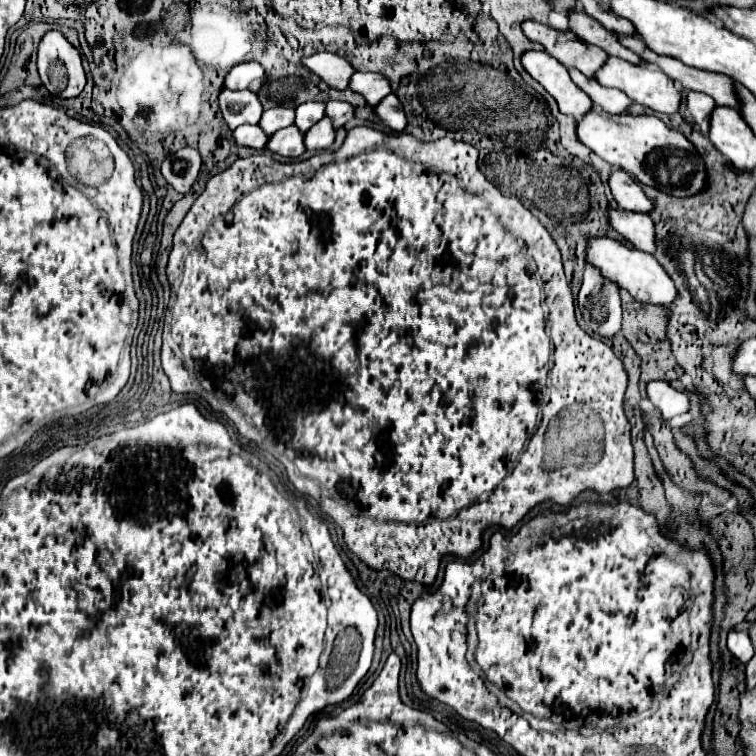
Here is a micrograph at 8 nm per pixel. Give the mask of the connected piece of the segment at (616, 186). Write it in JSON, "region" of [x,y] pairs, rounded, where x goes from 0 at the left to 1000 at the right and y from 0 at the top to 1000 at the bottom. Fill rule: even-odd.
{"region":[[[811,226],[806,237],[808,255],[821,276],[843,279],[843,282],[861,282],[864,271],[845,247],[845,242],[827,226]]]}

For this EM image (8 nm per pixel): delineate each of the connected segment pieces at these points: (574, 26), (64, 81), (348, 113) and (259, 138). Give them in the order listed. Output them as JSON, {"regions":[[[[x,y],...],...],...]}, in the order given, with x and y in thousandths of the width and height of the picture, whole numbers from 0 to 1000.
{"regions":[[[[755,17],[753,30],[755,30],[755,41],[766,52],[771,52],[771,54],[776,54],[782,60],[795,62],[808,75],[819,75],[819,78],[832,81],[837,86],[845,86],[851,81],[845,73],[840,73],[829,62],[824,62],[813,44],[798,38],[798,33],[792,33],[792,28],[787,28],[784,22],[776,22],[776,17]]],[[[75,38],[57,46],[49,70],[49,89],[57,112],[83,131],[102,128],[115,110],[107,70]]],[[[433,134],[433,155],[440,157],[443,171],[454,168],[462,157],[467,157],[470,152],[470,142],[464,136],[456,134]]],[[[319,165],[316,171],[308,173],[308,184],[316,192],[327,192],[335,197],[351,197],[353,192],[353,176],[348,176],[343,165]]]]}

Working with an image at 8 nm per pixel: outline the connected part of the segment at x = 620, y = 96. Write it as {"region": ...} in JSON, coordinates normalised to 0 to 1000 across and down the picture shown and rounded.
{"region":[[[753,91],[753,99],[755,104],[761,107],[761,112],[766,112],[779,128],[782,134],[795,142],[798,147],[803,149],[811,149],[811,152],[819,152],[819,149],[832,149],[832,142],[835,142],[835,131],[819,120],[819,118],[806,118],[806,115],[798,115],[792,112],[787,104],[779,104],[774,102],[769,94],[763,91]]]}

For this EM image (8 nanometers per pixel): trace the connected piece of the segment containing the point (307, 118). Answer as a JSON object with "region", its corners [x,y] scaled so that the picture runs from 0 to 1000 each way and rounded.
{"region":[[[409,134],[409,136],[401,136],[401,139],[393,142],[390,165],[398,173],[406,173],[406,171],[411,171],[411,165],[417,165],[419,160],[425,160],[427,155],[430,155],[430,136]]]}

